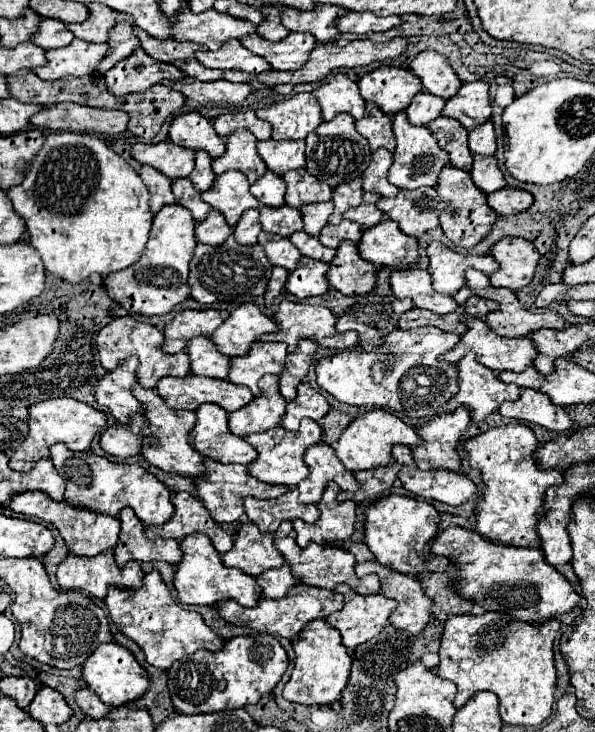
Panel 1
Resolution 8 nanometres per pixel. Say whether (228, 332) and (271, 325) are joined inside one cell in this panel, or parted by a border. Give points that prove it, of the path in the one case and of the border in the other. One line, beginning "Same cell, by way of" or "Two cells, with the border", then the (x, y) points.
Same cell, by way of (228, 323)

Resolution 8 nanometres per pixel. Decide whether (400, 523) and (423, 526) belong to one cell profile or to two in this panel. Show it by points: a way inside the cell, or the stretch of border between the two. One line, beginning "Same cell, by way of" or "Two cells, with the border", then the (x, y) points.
Same cell, by way of (412, 522)

